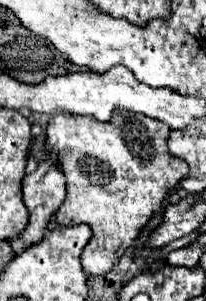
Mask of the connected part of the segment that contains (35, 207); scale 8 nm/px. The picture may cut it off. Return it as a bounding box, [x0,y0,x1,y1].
[19,158,65,246]

